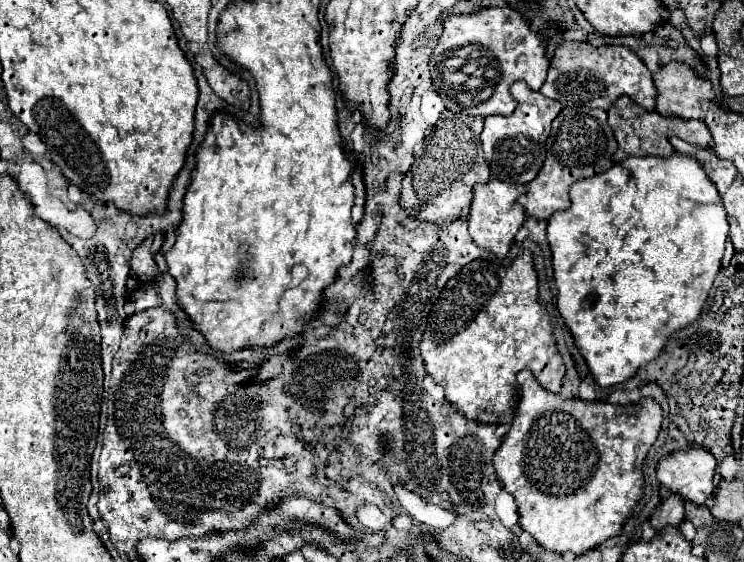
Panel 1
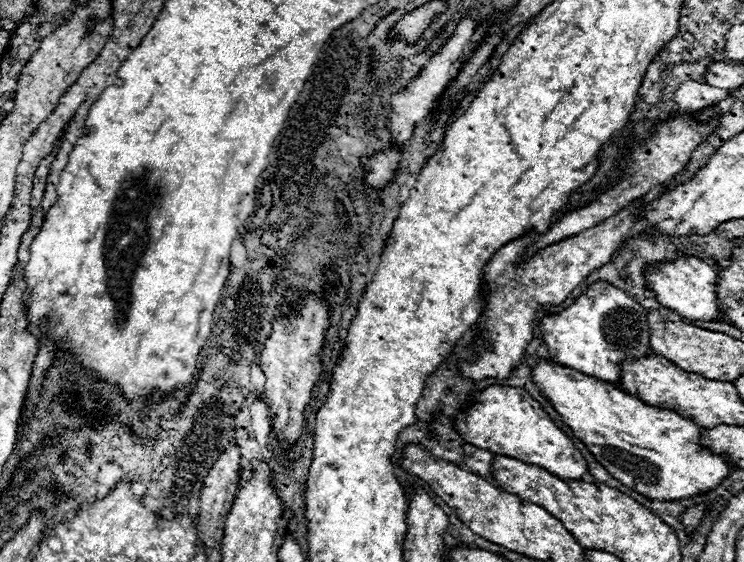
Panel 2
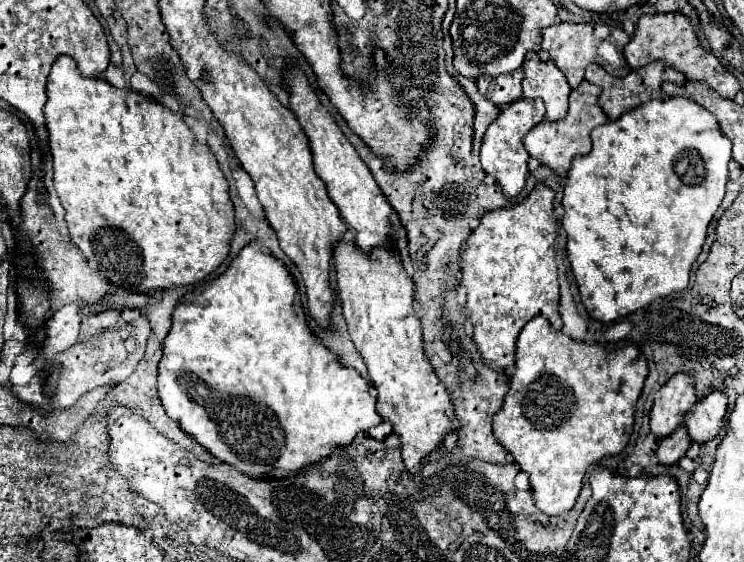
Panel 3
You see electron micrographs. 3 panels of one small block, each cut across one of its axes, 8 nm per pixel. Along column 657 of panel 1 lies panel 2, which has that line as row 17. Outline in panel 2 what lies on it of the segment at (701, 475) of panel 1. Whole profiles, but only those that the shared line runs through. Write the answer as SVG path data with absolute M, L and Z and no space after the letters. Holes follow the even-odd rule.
M472 12L472 16L464 18L464 20L456 26L454 36L442 46L442 50L440 50L438 54L434 54L434 56L426 62L426 66L424 66L424 70L418 74L418 78L414 78L414 82L412 82L406 90L402 90L400 94L394 94L394 96L392 96L392 100L390 100L390 104L392 104L392 118L388 120L388 126L390 126L390 130L392 130L392 136L396 138L396 142L406 142L406 140L412 136L414 124L416 124L418 120L422 120L422 118L428 114L428 110L432 108L434 100L444 92L444 88L448 86L448 82L454 78L454 62L458 62L458 60L462 58L464 46L472 40L472 34L474 34L474 30L476 30L476 20L474 20L476 16L478 16L478 12Z

